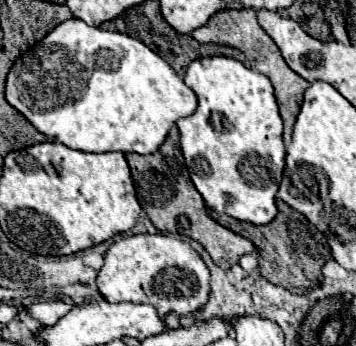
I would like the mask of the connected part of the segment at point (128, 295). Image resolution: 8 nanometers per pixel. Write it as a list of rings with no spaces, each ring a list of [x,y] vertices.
[[[134,234],[116,240],[104,254],[104,266],[96,284],[104,300],[152,304],[160,316],[168,312],[190,314],[206,304],[210,294],[210,274],[194,248],[164,234]]]

